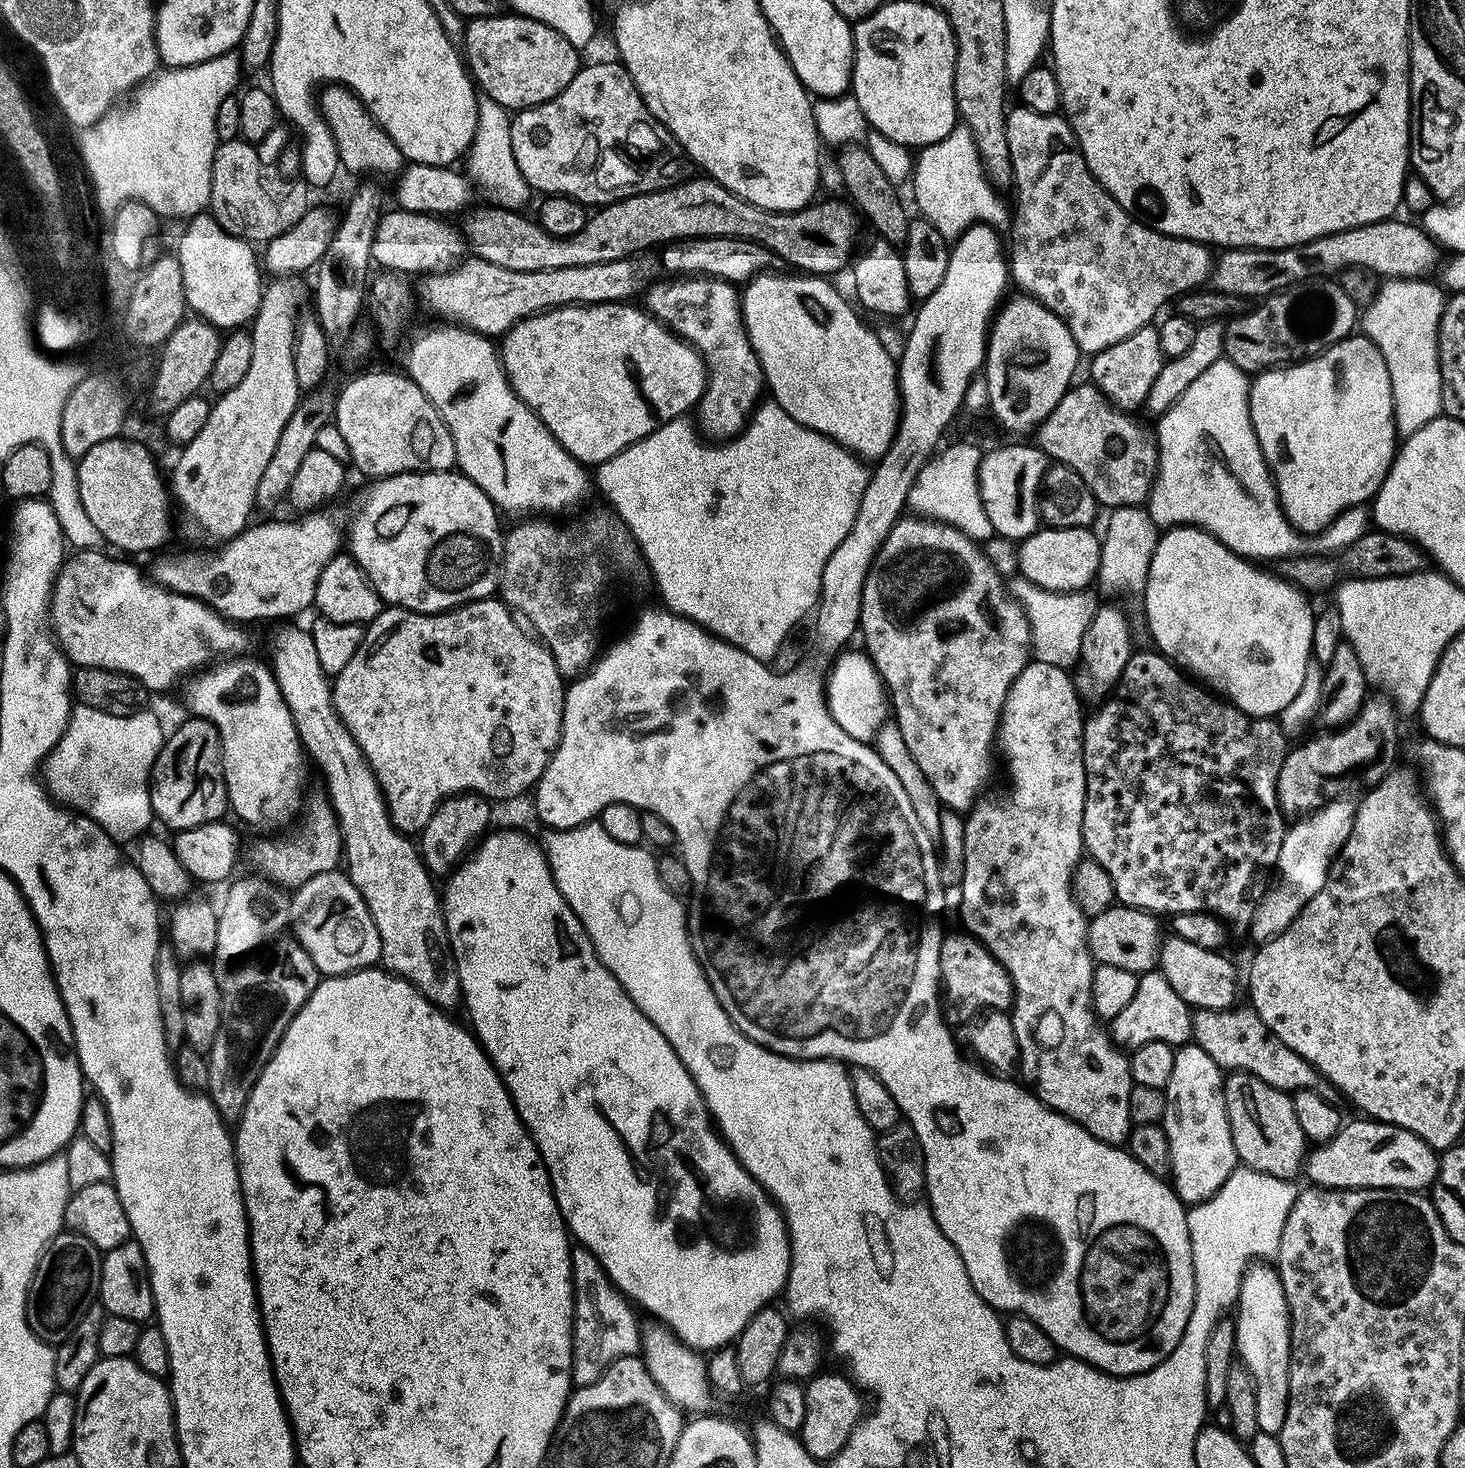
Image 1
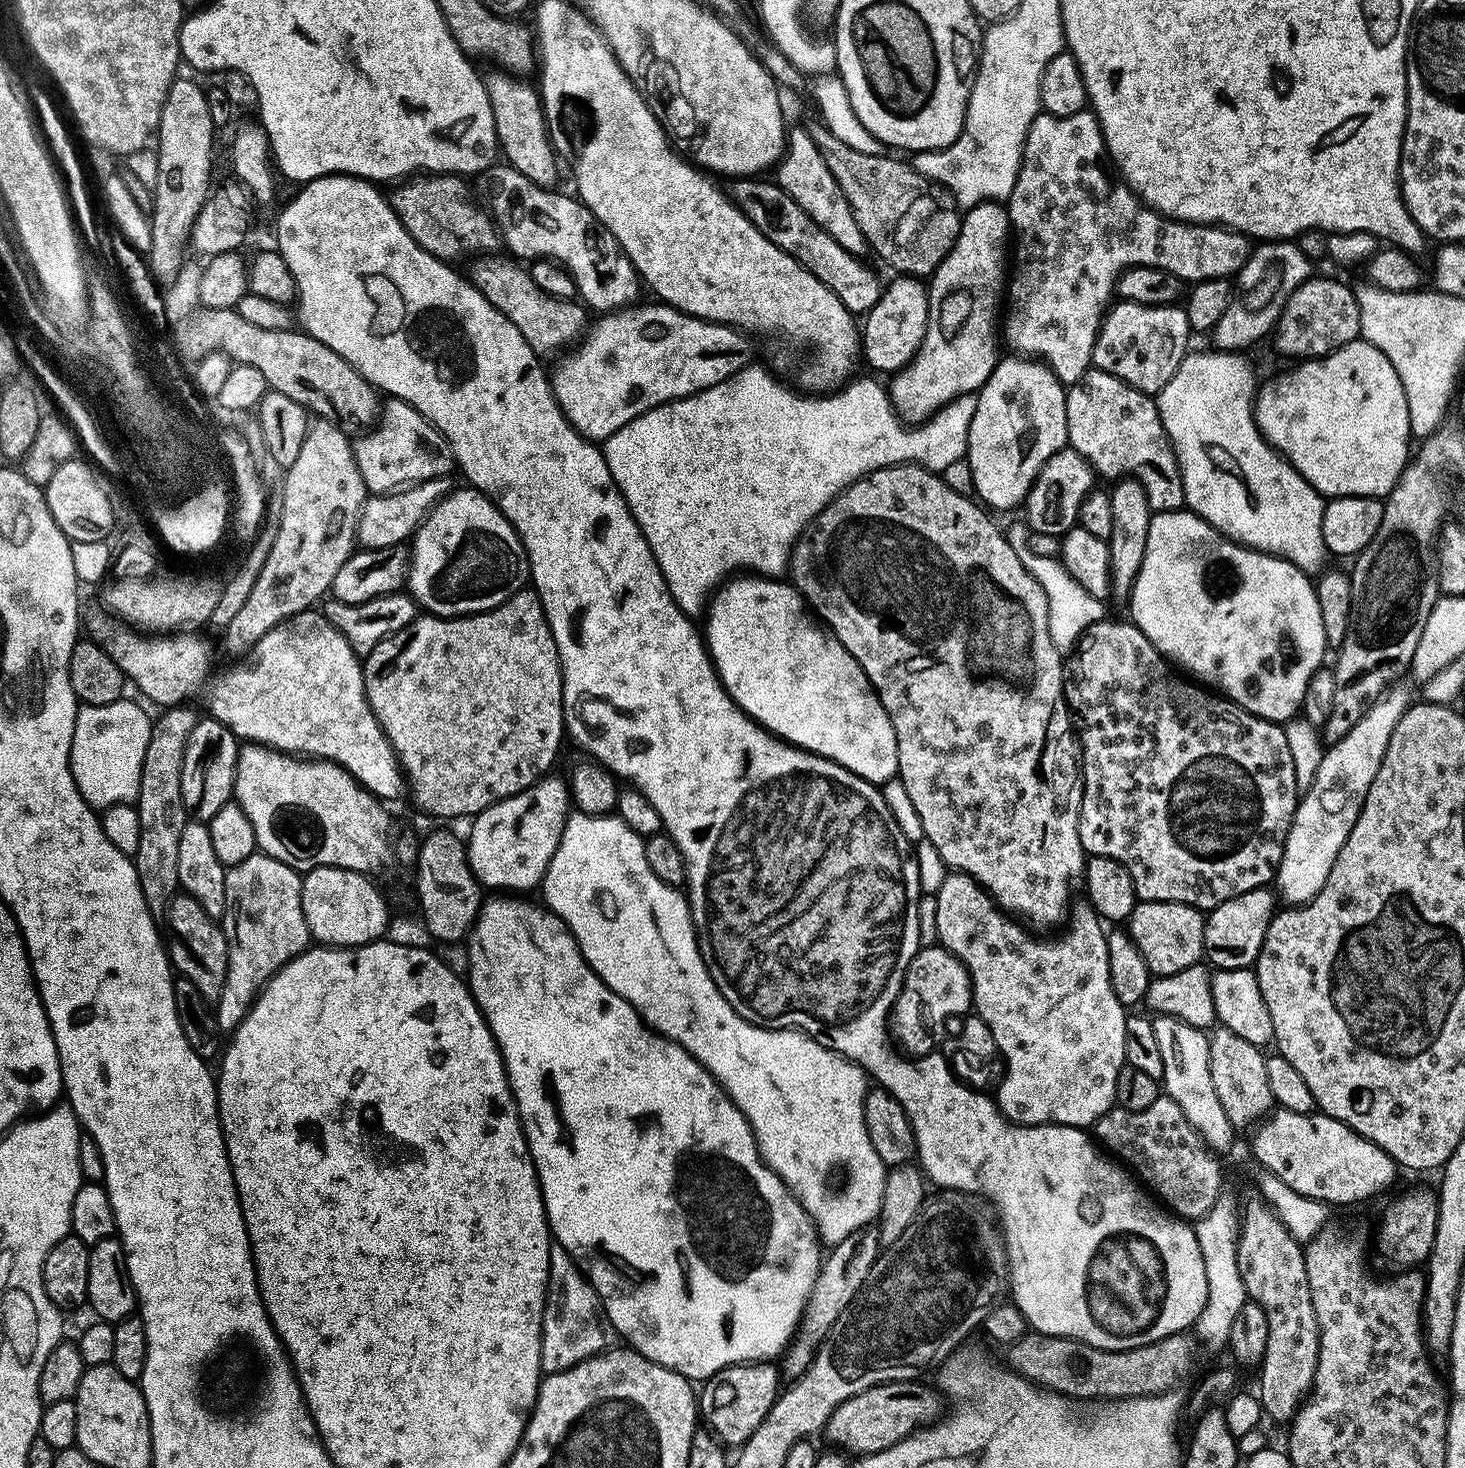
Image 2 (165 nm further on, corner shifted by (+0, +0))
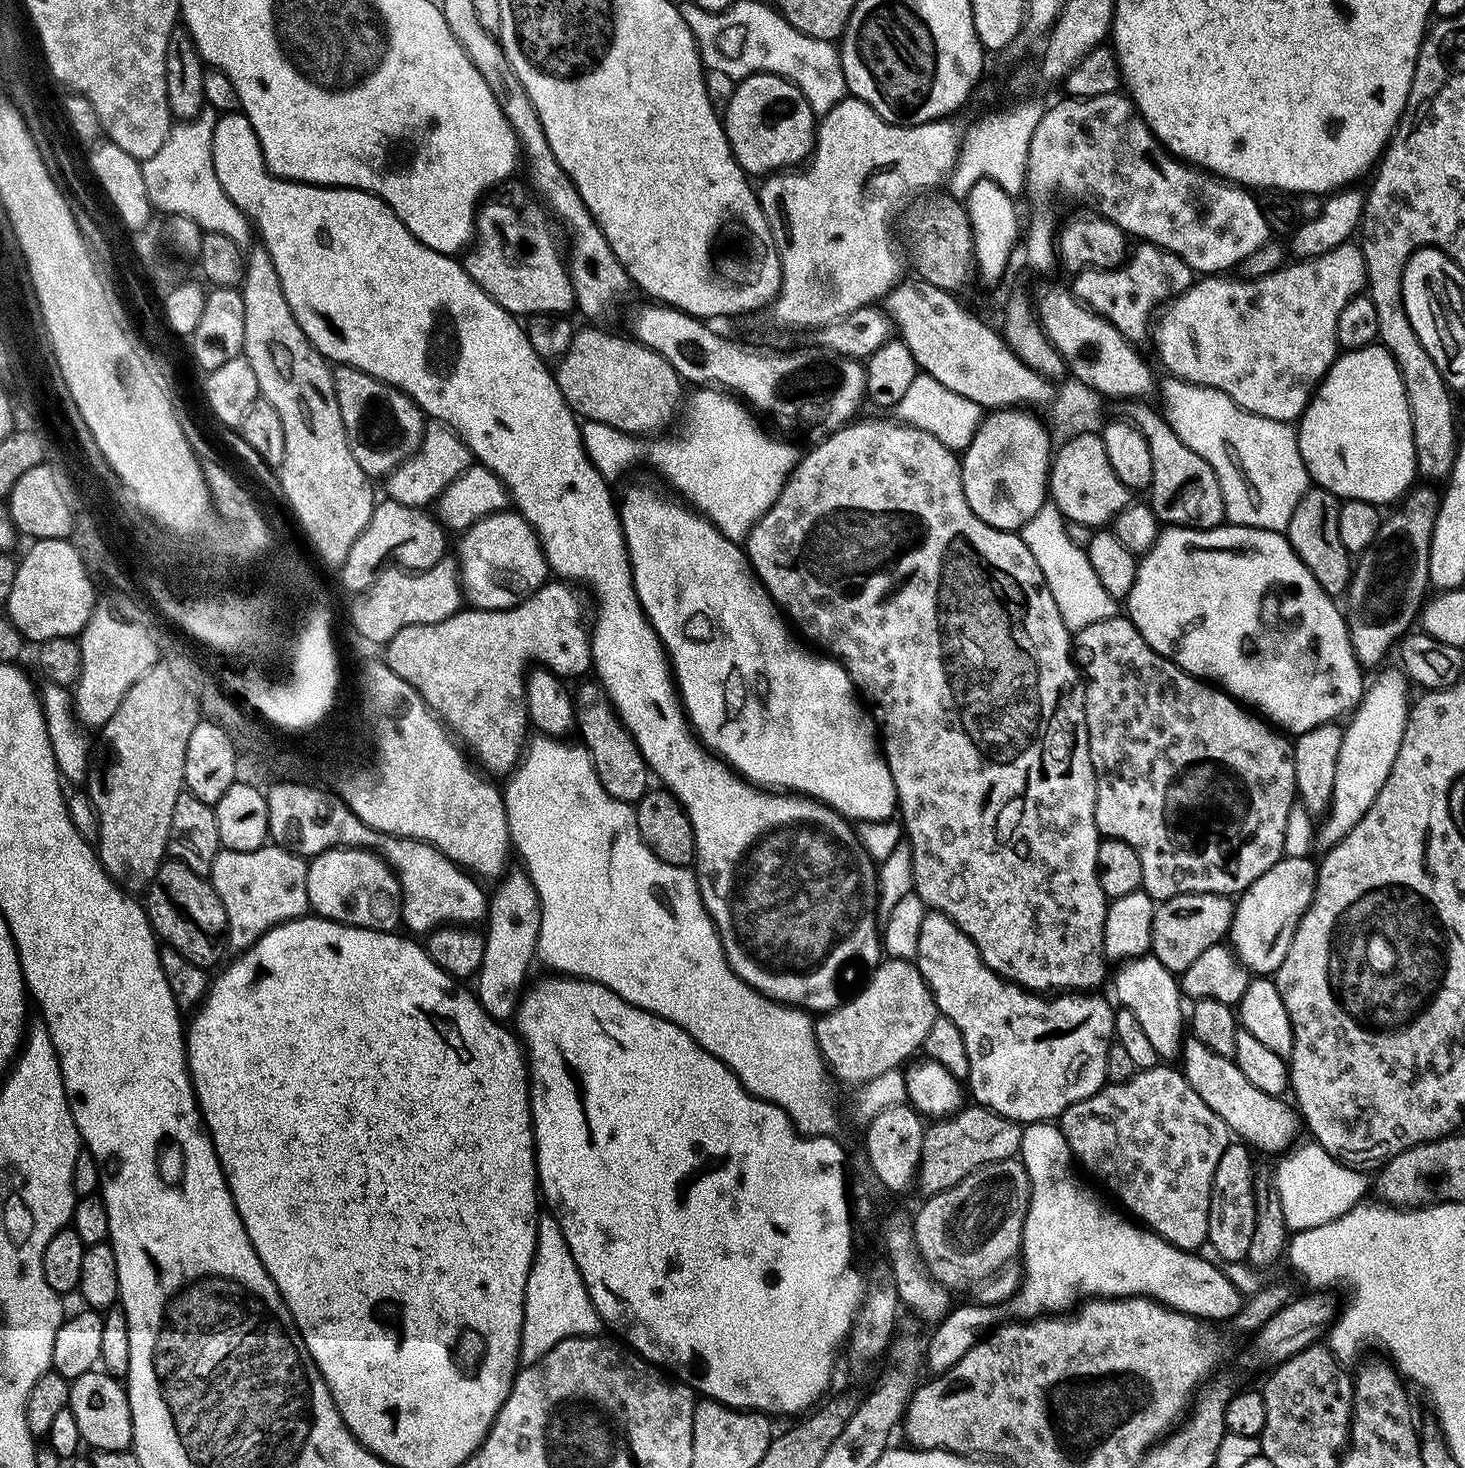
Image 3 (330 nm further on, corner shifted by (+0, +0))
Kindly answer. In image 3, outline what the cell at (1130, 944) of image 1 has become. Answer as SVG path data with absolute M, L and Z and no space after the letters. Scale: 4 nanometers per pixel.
M1186 893L1177 896L1174 900L1176 912L1157 911L1156 921L1152 923L1152 946L1151 955L1173 974L1182 974L1202 954L1202 950L1210 950L1210 946L1221 943L1227 937L1228 927L1232 924L1233 901L1226 896L1214 893Z

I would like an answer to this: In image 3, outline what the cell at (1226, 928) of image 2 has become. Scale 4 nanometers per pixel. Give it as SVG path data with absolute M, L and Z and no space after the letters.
M1283 855L1262 878L1239 893L1226 940L1249 973L1275 974L1282 966L1316 894L1318 868L1310 861L1308 856Z

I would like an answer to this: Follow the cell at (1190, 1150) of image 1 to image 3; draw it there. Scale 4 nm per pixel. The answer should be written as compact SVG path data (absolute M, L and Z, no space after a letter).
M1149 954L1133 957L1123 961L1114 978L1114 990L1117 998L1128 1008L1129 1015L1142 1026L1143 1034L1149 1039L1156 1055L1162 1060L1181 1055L1184 1038L1182 1038L1182 992L1177 977L1162 966L1155 956Z

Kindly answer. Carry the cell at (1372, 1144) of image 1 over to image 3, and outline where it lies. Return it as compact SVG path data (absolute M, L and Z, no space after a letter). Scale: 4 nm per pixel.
M1193 1039L1185 1043L1182 1048L1182 1071L1200 1098L1224 1122L1229 1131L1236 1133L1241 1141L1253 1149L1260 1149L1266 1154L1285 1153L1291 1147L1291 1140L1300 1127L1300 1118L1297 1111L1281 1099L1270 1095L1252 1085L1244 1073L1237 1071L1235 1059L1224 1059L1216 1056L1200 1040Z

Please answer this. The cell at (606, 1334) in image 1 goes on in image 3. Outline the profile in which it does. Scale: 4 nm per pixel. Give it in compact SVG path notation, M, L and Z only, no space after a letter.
M556 1226L546 1229L545 1232L543 1229L536 1241L536 1259L532 1261L532 1268L528 1271L528 1285L524 1291L523 1359L535 1362L560 1340L587 1337L595 1333L592 1331L598 1326L601 1327L601 1324L596 1307L592 1304L592 1299L588 1297L588 1287L584 1285L584 1280L580 1276L580 1267L574 1262L568 1243L564 1241L564 1233Z

